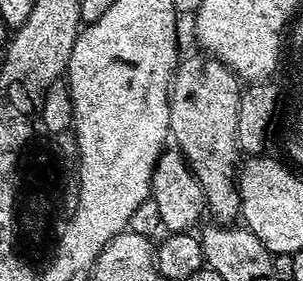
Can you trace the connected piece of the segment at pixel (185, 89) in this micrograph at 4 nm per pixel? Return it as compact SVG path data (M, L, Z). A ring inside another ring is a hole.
M217 58L206 59L210 60L192 65L186 77L175 75L170 86L170 135L200 182L209 215L211 212L218 222L234 222L242 210L236 173L240 168L237 114L243 89L239 77L227 64Z

